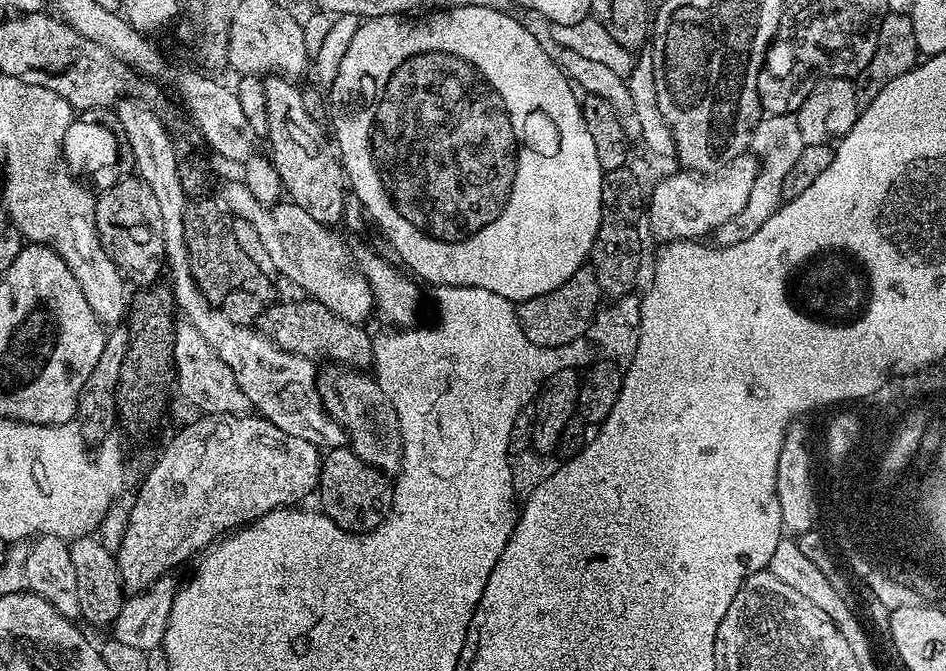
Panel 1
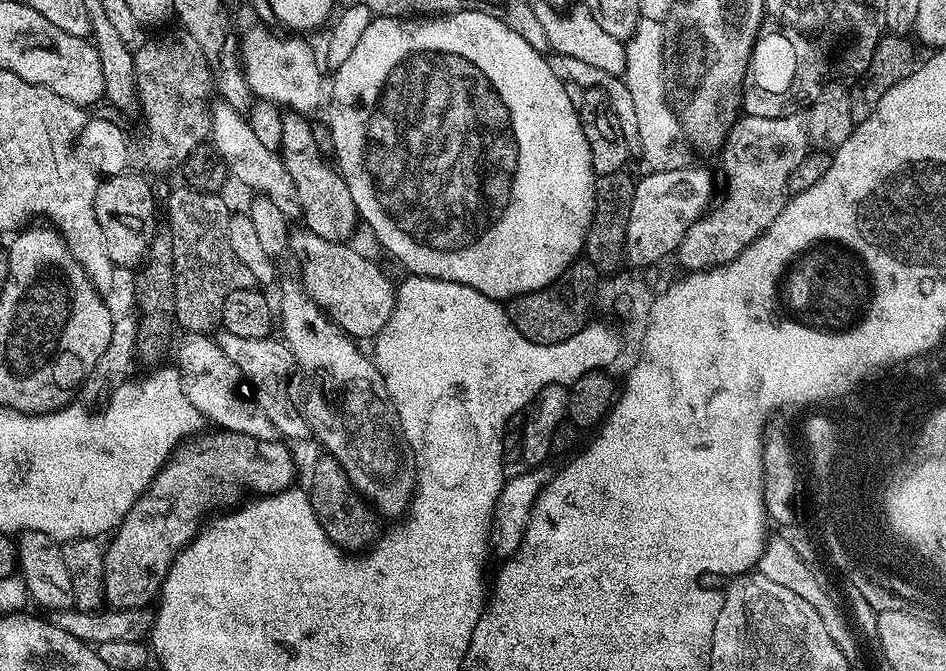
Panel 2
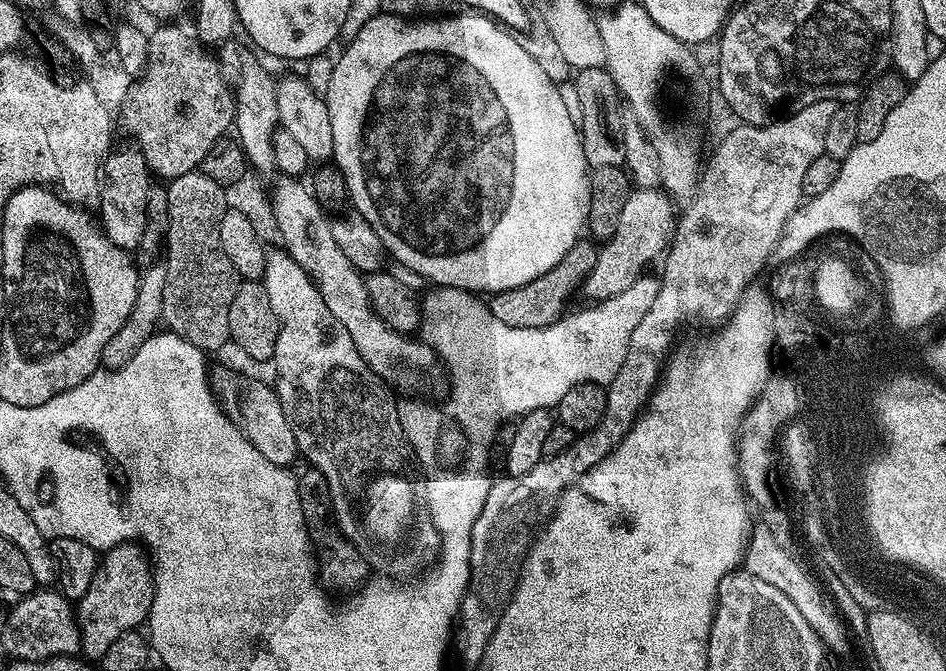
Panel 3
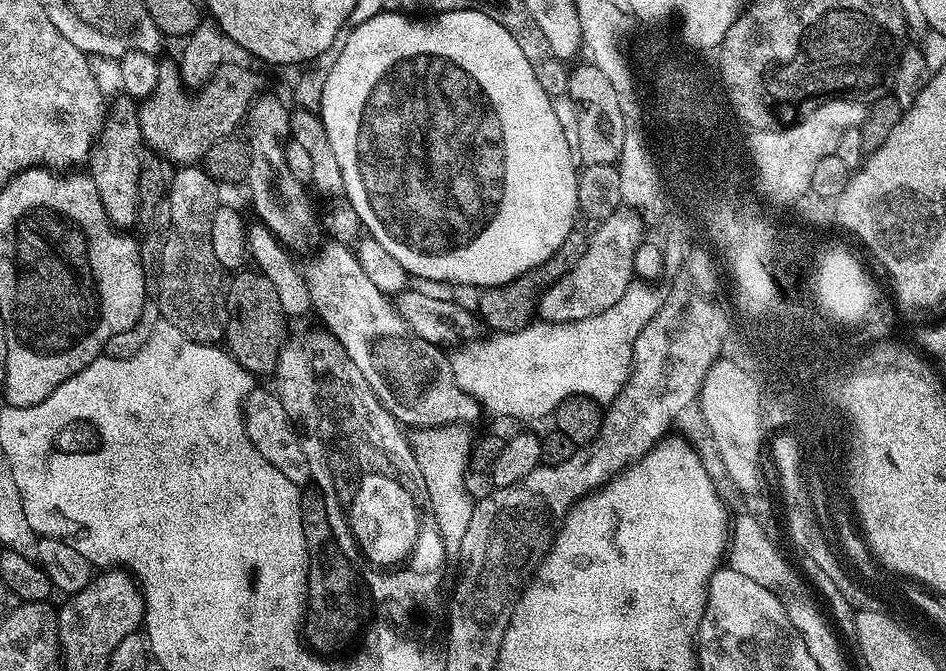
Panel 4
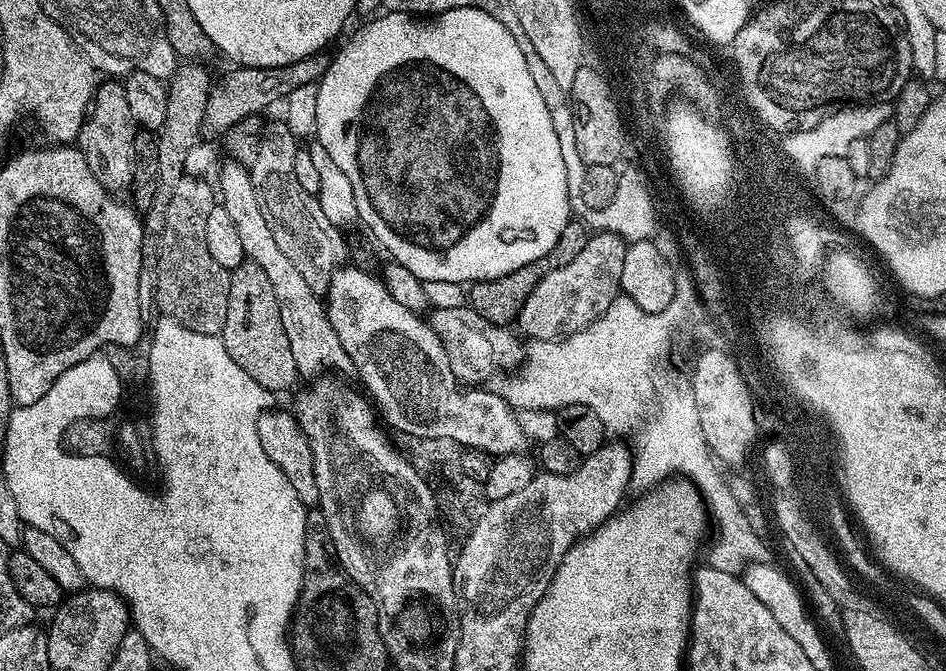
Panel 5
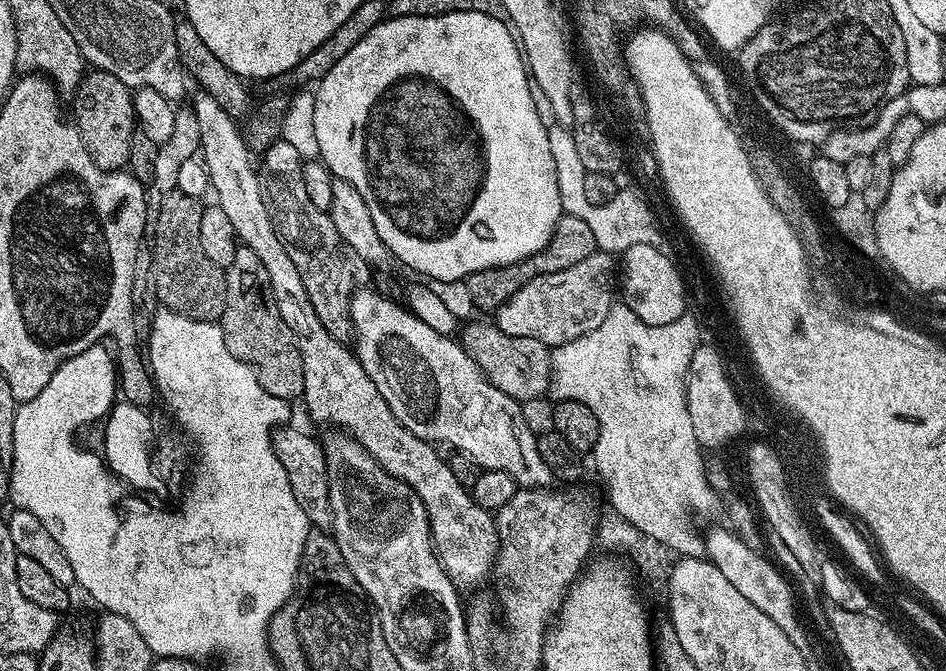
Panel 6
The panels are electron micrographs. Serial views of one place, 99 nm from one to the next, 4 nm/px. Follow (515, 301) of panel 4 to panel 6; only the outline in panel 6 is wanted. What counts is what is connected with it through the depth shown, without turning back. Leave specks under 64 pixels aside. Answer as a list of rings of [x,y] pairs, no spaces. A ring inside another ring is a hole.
[[[567,214],[561,215],[551,240],[540,252],[527,256],[525,260],[519,260],[517,264],[508,264],[505,268],[482,270],[469,276],[466,283],[470,286],[470,298],[481,313],[495,313],[496,309],[501,308],[527,280],[532,280],[535,276],[545,276],[548,272],[557,272],[566,266],[574,266],[594,251],[597,251],[597,247],[590,226],[582,218]]]

